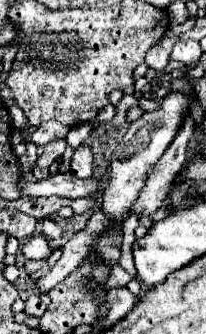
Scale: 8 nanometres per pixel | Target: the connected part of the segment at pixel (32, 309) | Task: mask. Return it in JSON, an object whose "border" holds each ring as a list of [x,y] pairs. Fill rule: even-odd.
{"border":[[[31,294],[29,300],[25,302],[25,310],[23,310],[27,316],[35,316],[35,318],[41,318],[43,312],[45,312],[45,304],[39,300],[37,294]]]}

